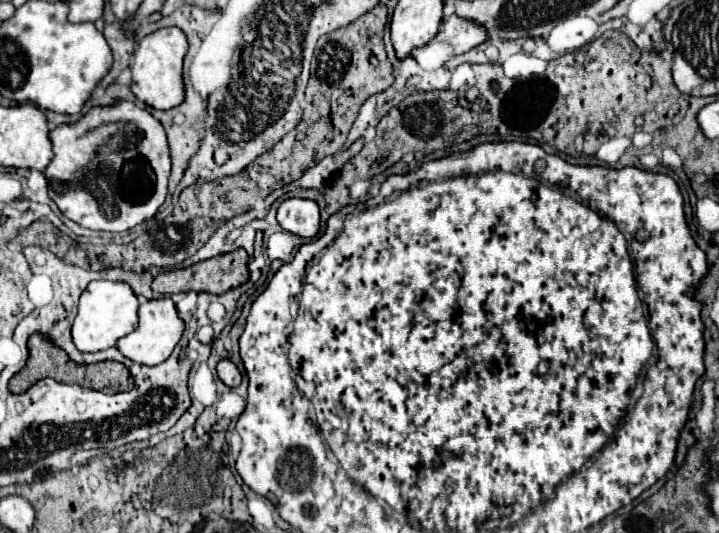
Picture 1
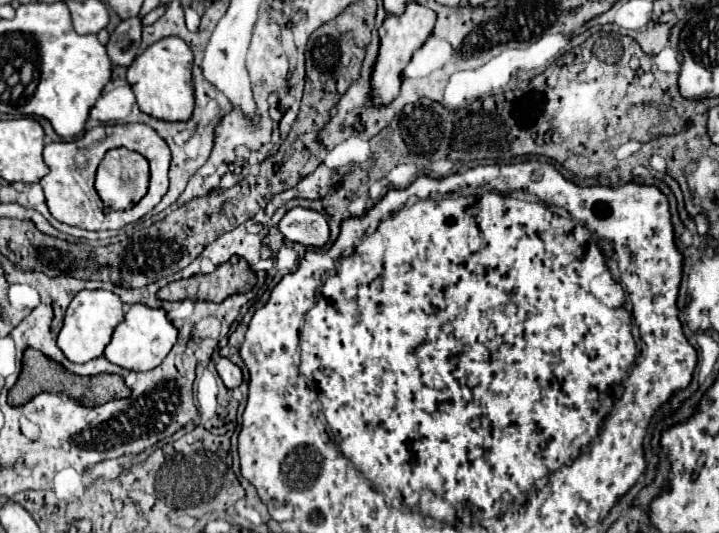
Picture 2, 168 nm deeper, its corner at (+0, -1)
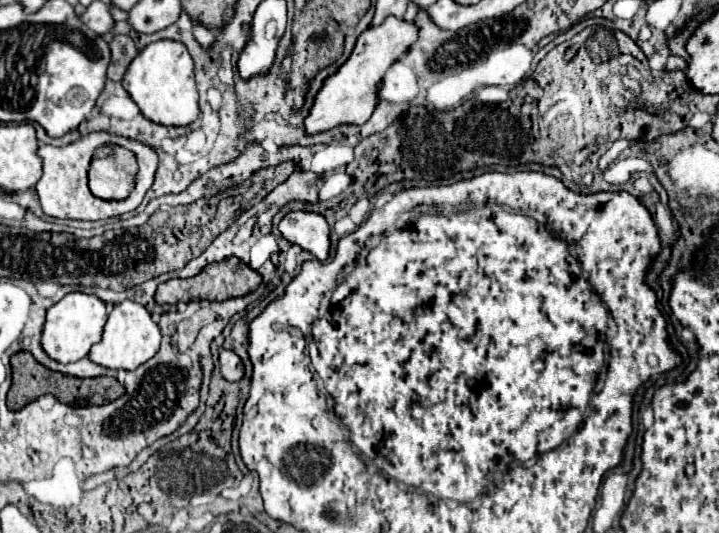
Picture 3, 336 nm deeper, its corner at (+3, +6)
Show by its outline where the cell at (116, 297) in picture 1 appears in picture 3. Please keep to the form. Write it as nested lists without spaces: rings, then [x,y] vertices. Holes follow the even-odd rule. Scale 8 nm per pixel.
[[[70,292],[46,312],[46,326],[42,334],[42,348],[50,358],[68,364],[88,356],[92,344],[102,340],[102,328],[108,320],[108,304],[94,294]]]

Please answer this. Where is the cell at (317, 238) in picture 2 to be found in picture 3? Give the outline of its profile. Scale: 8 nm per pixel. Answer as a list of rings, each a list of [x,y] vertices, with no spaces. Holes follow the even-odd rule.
[[[292,210],[282,218],[280,232],[288,242],[312,252],[318,260],[328,258],[330,226],[322,214]]]

